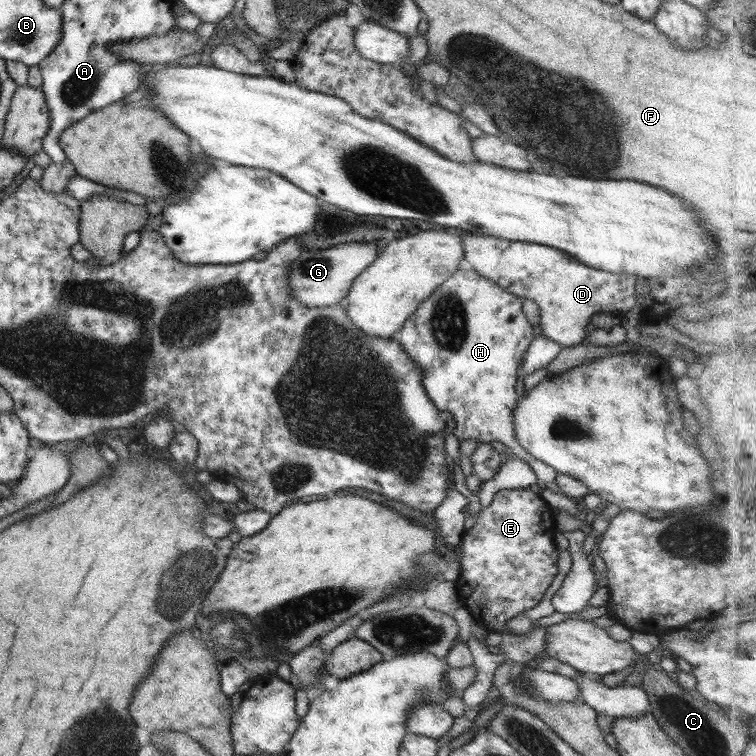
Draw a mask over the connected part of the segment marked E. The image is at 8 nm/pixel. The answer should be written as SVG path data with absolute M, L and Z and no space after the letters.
M528 488L499 490L485 508L476 511L478 512L478 514L476 514L476 518L469 522L463 538L461 539L462 557L461 564L459 564L461 566L461 570L456 584L456 589L458 590L458 595L462 600L463 606L470 612L470 615L475 622L482 622L489 632L509 633L509 630L505 627L506 621L514 616L517 617L519 613L523 613L527 609L536 606L541 601L546 589L550 586L553 576L557 574L558 549L554 545L553 541L554 535L558 532L556 528L555 511L551 508L551 506L547 505L540 496L530 492Z

